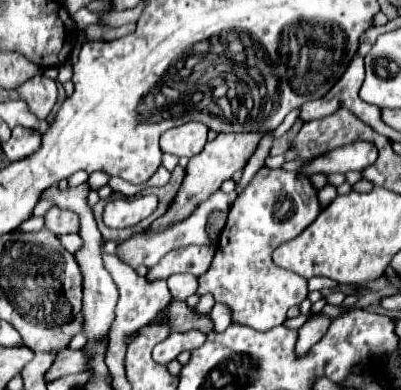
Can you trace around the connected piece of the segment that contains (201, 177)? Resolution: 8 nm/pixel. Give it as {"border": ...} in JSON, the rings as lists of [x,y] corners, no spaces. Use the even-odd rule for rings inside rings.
{"border":[[[249,132],[249,134],[217,134],[215,140],[207,142],[203,152],[189,160],[187,176],[185,176],[185,180],[181,184],[181,190],[179,190],[177,198],[173,200],[171,208],[167,210],[167,214],[163,218],[155,220],[151,228],[163,228],[163,226],[169,226],[171,222],[187,218],[195,210],[195,206],[199,202],[203,202],[205,198],[209,198],[213,192],[217,192],[219,186],[233,176],[233,172],[243,170],[243,166],[247,164],[247,160],[255,152],[261,138],[263,138],[263,134],[257,134],[257,132]]]}

